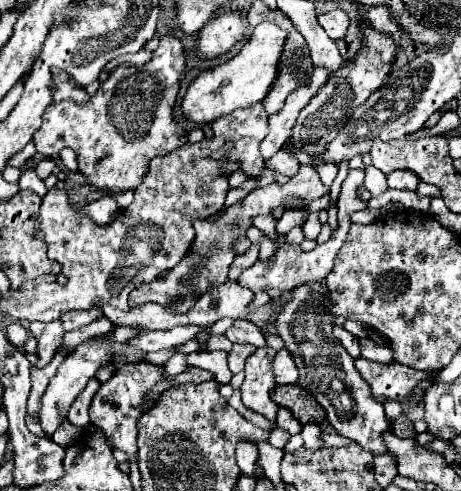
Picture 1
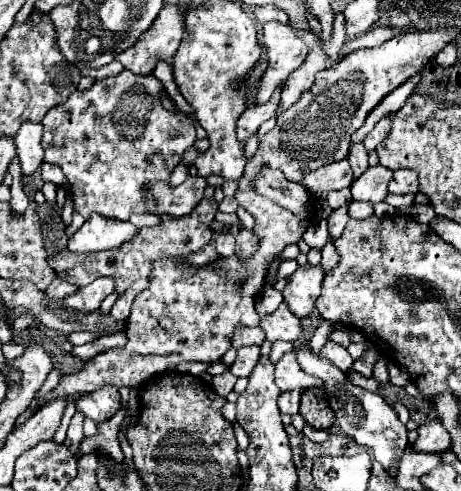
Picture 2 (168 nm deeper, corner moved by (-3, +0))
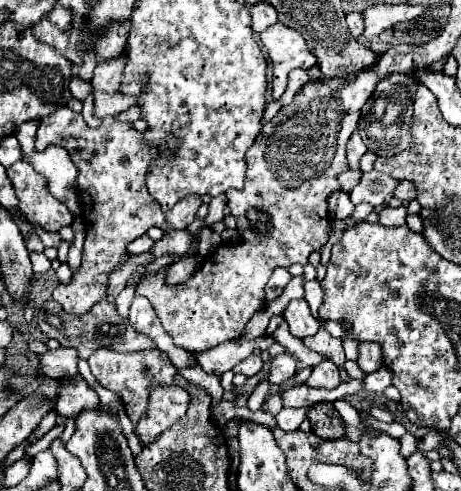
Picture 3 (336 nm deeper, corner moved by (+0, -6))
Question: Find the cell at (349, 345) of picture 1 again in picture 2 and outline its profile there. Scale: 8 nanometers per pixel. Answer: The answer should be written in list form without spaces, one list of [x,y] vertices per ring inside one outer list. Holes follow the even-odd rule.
[[[328,340],[324,344],[324,348],[320,350],[320,356],[326,356],[334,364],[338,364],[338,368],[344,370],[344,372],[348,372],[352,368],[352,364],[354,364],[354,358],[350,356],[350,352],[344,346],[340,346],[340,344],[332,342],[332,340]]]

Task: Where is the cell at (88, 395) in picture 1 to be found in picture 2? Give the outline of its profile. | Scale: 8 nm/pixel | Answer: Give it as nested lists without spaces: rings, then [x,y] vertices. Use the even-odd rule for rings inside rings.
[[[76,411],[74,416],[70,420],[70,424],[67,430],[66,438],[63,444],[66,444],[74,454],[78,452],[78,446],[84,439],[83,424],[85,416],[79,411]]]

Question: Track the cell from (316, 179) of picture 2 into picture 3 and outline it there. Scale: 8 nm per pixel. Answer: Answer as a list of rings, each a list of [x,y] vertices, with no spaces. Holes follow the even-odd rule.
[[[347,170],[339,176],[339,184],[341,184],[341,190],[343,192],[349,192],[355,184],[359,184],[359,178],[361,178],[361,170]]]

